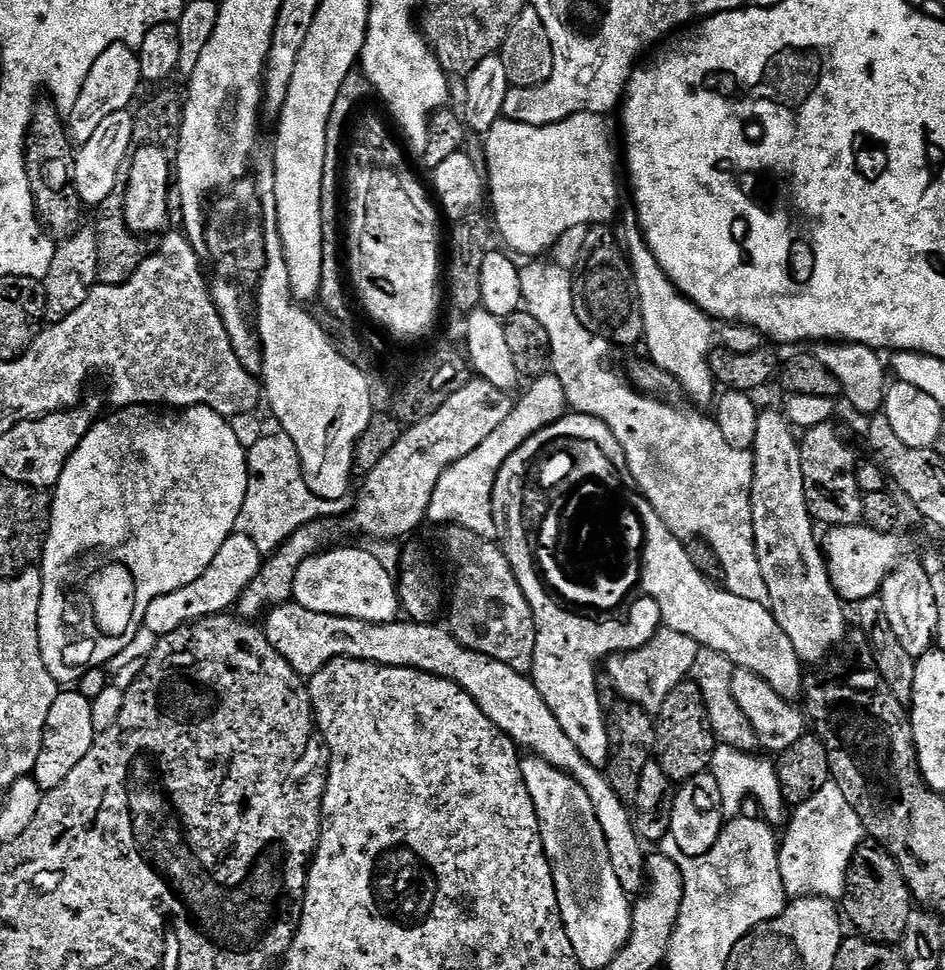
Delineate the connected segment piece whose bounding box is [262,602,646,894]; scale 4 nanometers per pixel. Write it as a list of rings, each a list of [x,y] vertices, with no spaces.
[[[295,602],[275,605],[263,620],[262,627],[270,646],[274,646],[274,650],[278,650],[278,654],[290,662],[292,669],[305,678],[318,674],[318,670],[325,668],[331,660],[365,660],[387,668],[413,668],[444,680],[454,680],[459,688],[470,694],[470,698],[474,698],[493,726],[511,738],[513,744],[521,749],[529,748],[527,751],[531,755],[540,756],[555,768],[573,776],[582,790],[590,794],[594,814],[598,814],[598,822],[606,834],[606,846],[610,850],[610,862],[614,862],[618,882],[622,882],[625,892],[629,894],[645,891],[645,845],[636,834],[629,809],[628,812],[624,809],[627,808],[625,801],[614,794],[607,775],[578,754],[578,746],[566,738],[566,730],[558,726],[558,718],[554,718],[550,706],[546,706],[542,694],[538,694],[536,685],[525,673],[516,672],[486,654],[478,654],[462,646],[447,627],[440,625],[439,628],[436,622],[375,624],[362,622],[358,618],[318,614]]]

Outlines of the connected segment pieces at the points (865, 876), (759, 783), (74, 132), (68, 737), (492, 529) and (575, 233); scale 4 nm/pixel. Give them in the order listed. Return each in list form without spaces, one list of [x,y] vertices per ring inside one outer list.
[[[861,846],[852,855],[852,865],[848,867],[848,882],[842,897],[842,908],[852,919],[859,935],[876,941],[877,944],[899,945],[906,934],[906,922],[914,911],[914,892],[904,880],[902,870],[893,856],[882,847]]]
[[[719,743],[711,756],[709,771],[718,782],[719,794],[722,797],[722,808],[725,819],[736,819],[740,815],[743,802],[748,798],[756,799],[763,812],[763,817],[775,828],[787,827],[790,812],[781,798],[781,786],[778,782],[775,765],[771,761],[758,758],[759,755],[742,751],[729,744]]]
[[[115,44],[102,50],[98,62],[94,62],[90,70],[90,78],[86,78],[86,86],[82,86],[82,94],[70,113],[70,135],[77,145],[90,142],[94,138],[94,130],[110,118],[110,114],[125,111],[128,103],[136,96],[136,91],[142,87],[140,79],[140,57],[137,49],[129,44]]]
[[[79,690],[57,691],[54,706],[50,706],[50,714],[46,714],[42,750],[38,754],[38,762],[31,775],[32,779],[38,782],[40,791],[45,793],[62,786],[70,770],[74,770],[74,766],[78,766],[78,762],[82,762],[82,758],[90,754],[92,743],[95,742],[97,735],[92,701],[88,700]]]
[[[553,372],[537,377],[526,394],[518,400],[512,408],[510,417],[494,430],[482,442],[481,446],[470,452],[466,457],[459,459],[443,472],[435,487],[434,497],[428,507],[428,520],[442,522],[441,525],[456,525],[461,528],[474,530],[476,534],[487,540],[497,541],[497,527],[493,518],[493,488],[498,470],[510,454],[518,450],[541,429],[563,417],[568,410],[564,388]]]
[[[597,112],[571,115],[558,123],[542,127],[501,119],[499,124],[492,126],[486,133],[484,168],[487,174],[488,196],[490,200],[492,198],[494,206],[492,216],[497,233],[499,230],[513,253],[518,252],[526,256],[524,258],[538,258],[554,245],[553,263],[572,272],[585,252],[588,226],[606,226],[617,219],[618,152],[617,149],[615,152],[612,146],[610,130],[605,120],[607,119]]]

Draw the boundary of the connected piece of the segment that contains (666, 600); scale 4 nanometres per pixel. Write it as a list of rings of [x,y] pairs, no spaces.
[[[672,539],[665,552],[645,553],[644,560],[652,562],[652,566],[641,565],[640,590],[643,595],[658,602],[662,610],[663,627],[688,635],[701,648],[726,654],[726,658],[730,658],[738,668],[754,670],[754,674],[770,682],[770,686],[774,686],[782,698],[795,701],[801,695],[801,653],[796,652],[790,638],[782,634],[782,626],[778,626],[768,604],[750,602],[750,598],[738,598],[705,579],[691,562],[687,547],[679,539]]]

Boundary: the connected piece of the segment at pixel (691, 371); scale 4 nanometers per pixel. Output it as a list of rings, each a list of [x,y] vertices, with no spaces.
[[[628,210],[622,220],[623,216],[619,221],[618,239],[628,257],[628,263],[632,265],[632,275],[636,277],[636,293],[640,299],[644,323],[643,347],[648,347],[652,355],[649,356],[651,363],[675,377],[677,385],[681,389],[684,387],[690,399],[711,405],[718,392],[718,383],[712,374],[709,360],[714,349],[714,321],[698,305],[687,300],[676,289],[674,282],[670,282],[662,266],[658,266],[658,258],[644,240],[635,211]]]

